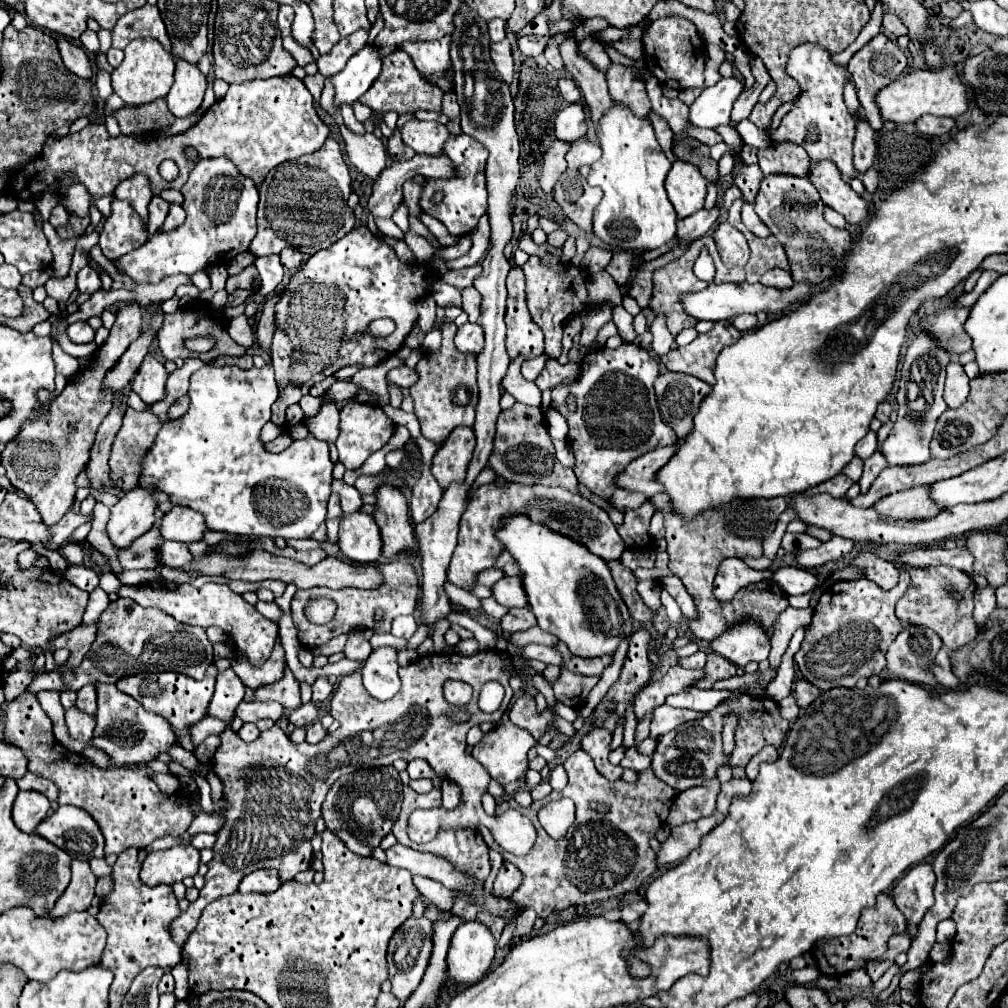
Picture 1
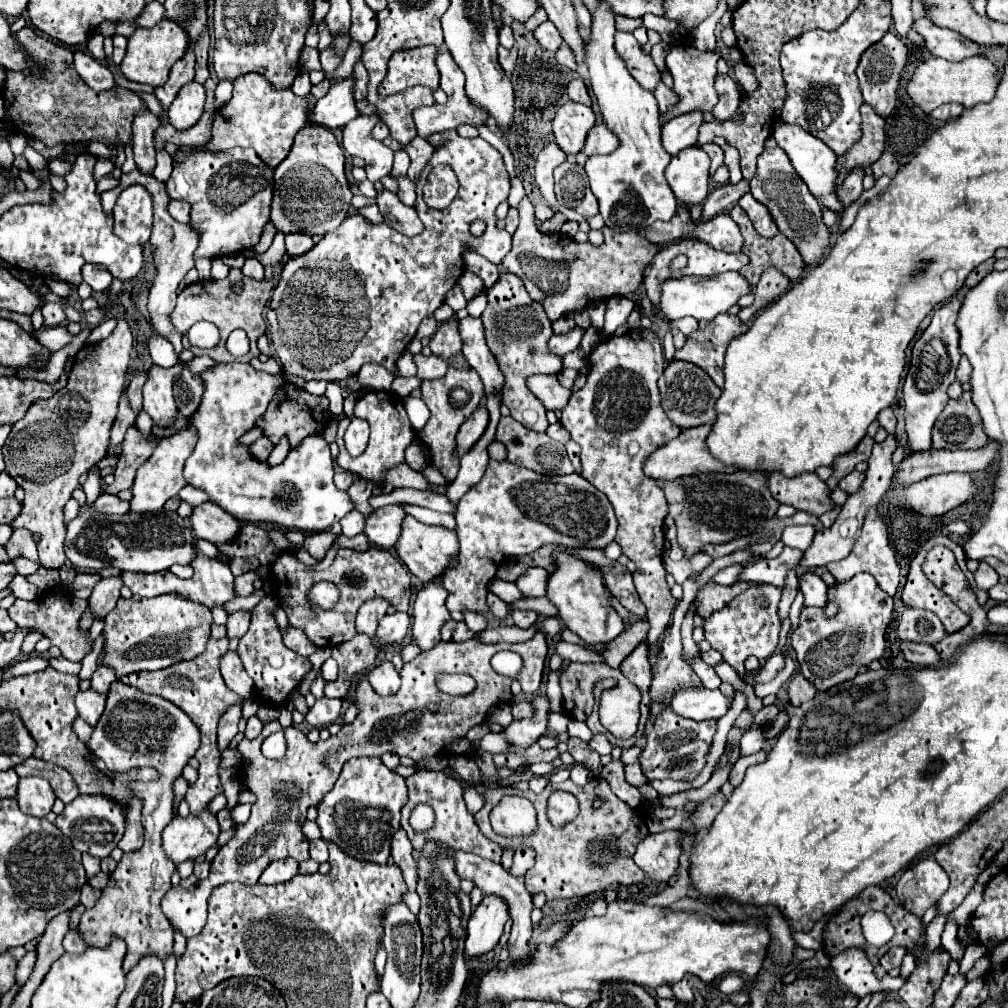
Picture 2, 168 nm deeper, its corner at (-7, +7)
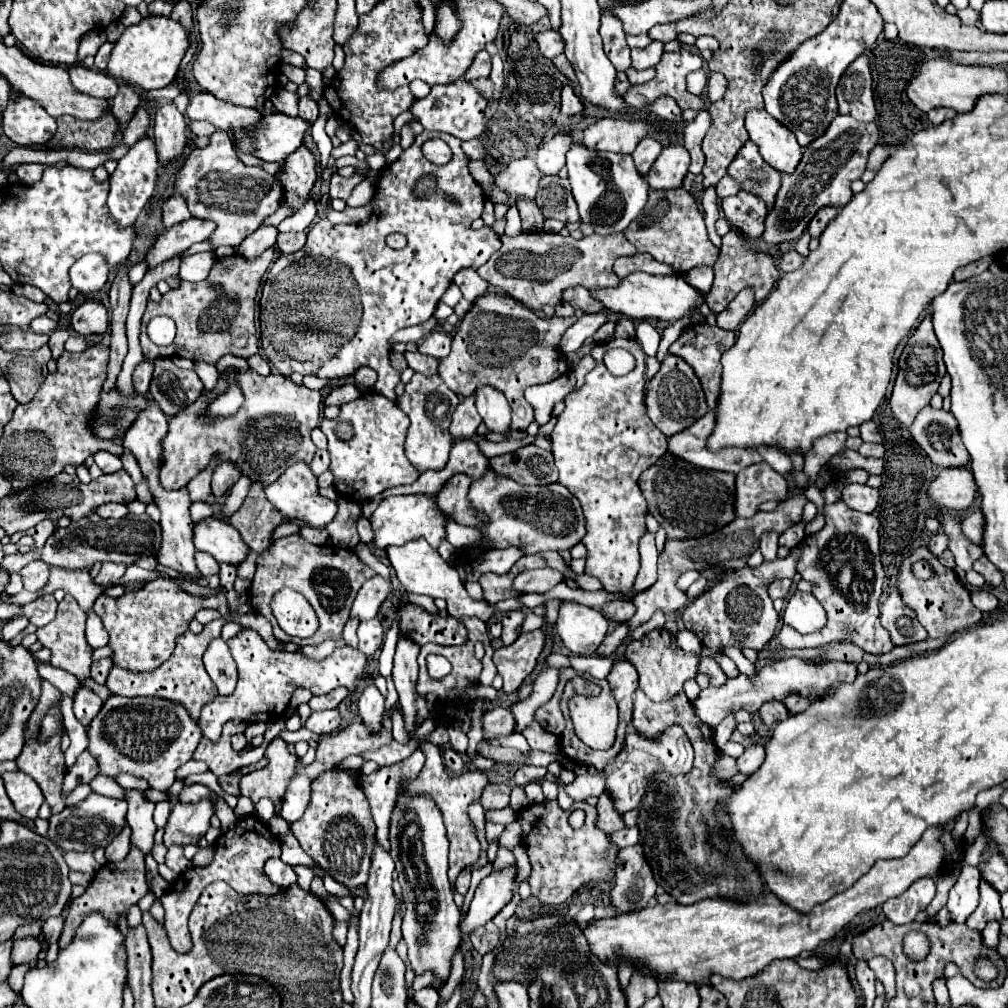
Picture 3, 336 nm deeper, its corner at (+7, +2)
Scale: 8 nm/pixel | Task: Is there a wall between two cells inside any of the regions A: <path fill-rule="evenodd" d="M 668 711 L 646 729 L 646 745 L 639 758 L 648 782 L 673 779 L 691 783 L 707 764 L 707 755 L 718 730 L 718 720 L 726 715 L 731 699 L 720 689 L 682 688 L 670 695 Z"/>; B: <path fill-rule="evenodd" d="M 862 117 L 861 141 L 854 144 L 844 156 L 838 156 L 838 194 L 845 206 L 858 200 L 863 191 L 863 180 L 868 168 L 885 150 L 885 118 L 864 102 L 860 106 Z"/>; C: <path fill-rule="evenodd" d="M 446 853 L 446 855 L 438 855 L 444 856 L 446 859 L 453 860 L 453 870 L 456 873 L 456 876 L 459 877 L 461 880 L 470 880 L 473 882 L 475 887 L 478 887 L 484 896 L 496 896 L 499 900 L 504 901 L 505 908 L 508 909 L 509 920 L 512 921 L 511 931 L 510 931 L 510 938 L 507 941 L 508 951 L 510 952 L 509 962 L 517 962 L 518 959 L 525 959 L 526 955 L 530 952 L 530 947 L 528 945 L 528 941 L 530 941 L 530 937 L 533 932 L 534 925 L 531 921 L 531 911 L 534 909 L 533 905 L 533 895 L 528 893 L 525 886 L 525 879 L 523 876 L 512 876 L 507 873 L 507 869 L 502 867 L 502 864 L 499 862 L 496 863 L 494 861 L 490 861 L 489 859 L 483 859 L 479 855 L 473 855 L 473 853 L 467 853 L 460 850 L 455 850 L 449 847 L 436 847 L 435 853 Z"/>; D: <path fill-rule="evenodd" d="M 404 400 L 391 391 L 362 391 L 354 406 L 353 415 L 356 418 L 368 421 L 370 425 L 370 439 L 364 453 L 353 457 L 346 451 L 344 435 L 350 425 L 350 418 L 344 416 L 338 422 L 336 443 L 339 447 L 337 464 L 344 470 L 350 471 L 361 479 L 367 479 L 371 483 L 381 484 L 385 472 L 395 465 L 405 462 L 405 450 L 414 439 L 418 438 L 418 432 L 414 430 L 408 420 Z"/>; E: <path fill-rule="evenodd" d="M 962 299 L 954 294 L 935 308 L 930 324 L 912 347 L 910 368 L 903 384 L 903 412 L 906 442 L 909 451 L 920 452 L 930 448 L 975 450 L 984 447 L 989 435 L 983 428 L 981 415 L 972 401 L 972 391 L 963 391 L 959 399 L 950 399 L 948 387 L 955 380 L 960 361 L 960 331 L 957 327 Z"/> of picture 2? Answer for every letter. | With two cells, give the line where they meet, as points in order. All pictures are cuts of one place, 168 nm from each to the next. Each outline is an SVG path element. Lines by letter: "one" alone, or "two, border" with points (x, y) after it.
A: two, border (669, 712), (693, 720), (716, 719)
B: two, border (867, 169), (863, 165), (850, 168), (844, 174), (843, 180), (839, 185)
C: one
D: one
E: two, border (949, 398), (931, 428), (932, 447)

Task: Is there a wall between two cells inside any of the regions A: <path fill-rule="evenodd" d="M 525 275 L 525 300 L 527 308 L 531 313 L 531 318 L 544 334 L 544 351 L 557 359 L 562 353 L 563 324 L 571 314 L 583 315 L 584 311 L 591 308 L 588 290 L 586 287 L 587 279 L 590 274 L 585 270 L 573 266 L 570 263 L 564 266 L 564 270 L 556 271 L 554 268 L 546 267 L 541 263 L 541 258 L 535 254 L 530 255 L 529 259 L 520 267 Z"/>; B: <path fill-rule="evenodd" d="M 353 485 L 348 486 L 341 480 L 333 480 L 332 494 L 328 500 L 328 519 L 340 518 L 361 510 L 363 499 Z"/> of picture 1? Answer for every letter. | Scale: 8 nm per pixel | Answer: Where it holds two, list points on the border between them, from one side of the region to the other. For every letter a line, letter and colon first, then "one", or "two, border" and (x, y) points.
A: one
B: two, border (332, 491), (335, 491), (339, 497), (342, 515)

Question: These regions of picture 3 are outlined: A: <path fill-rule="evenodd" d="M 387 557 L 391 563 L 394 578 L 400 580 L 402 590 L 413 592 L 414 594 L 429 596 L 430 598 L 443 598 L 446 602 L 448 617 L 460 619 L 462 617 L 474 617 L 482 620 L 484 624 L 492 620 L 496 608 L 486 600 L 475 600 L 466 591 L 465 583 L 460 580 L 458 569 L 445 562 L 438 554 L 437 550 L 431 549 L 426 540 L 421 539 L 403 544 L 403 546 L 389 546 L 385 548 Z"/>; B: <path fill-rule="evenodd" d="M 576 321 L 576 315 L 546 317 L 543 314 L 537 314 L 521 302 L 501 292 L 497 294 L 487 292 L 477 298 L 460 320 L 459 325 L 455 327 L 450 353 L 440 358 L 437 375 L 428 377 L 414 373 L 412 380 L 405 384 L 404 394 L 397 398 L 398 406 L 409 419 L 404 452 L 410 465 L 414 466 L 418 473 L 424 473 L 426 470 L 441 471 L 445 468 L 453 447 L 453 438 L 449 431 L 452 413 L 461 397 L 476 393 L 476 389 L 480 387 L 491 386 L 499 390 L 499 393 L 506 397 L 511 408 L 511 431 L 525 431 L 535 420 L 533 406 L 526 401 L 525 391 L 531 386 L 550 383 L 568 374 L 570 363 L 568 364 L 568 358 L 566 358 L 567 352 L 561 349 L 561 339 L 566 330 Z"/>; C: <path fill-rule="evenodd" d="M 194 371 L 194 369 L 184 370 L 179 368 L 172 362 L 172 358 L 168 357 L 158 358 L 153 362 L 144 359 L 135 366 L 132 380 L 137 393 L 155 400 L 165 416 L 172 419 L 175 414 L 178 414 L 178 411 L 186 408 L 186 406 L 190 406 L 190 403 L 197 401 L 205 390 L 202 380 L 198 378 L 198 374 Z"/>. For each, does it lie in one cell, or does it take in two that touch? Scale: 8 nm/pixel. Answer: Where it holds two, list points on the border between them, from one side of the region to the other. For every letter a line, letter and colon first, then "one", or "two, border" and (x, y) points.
A: one
B: two, border (437, 375), (448, 386), (460, 397)
C: two, border (152, 362), (153, 370), (148, 395)

